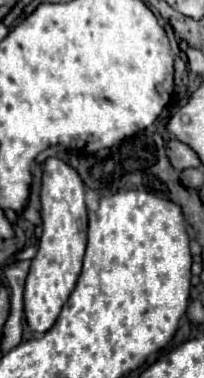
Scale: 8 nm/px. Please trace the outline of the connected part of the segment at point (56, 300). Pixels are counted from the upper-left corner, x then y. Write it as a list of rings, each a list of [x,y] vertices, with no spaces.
[[[48,158],[44,162],[42,176],[42,236],[36,256],[32,258],[32,266],[24,286],[24,314],[28,326],[34,332],[48,332],[60,314],[60,308],[68,300],[72,288],[82,270],[82,258],[86,250],[86,204],[84,204],[84,182],[78,172],[58,158]]]

